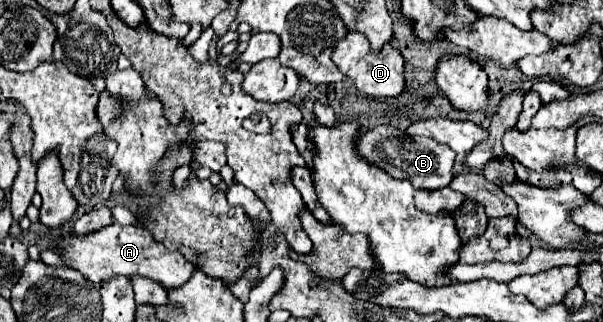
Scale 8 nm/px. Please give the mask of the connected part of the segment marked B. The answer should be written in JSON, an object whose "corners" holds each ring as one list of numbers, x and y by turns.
{"corners":[[375,126,367,132,361,132,355,138,355,150,363,160,377,164,389,176,409,180,415,190,439,190,449,186,449,182,453,180,453,162,457,154,451,152,451,148,431,138,415,140,415,136,407,136,407,132,393,126]]}

